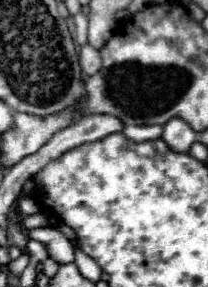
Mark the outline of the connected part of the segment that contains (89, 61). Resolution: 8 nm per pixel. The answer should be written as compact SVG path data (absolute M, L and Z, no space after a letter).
M82 46L80 48L80 66L82 66L82 72L84 74L94 74L94 72L98 72L98 68L102 66L102 60L100 60L100 54L98 54L98 50L96 48L92 48L92 46Z

